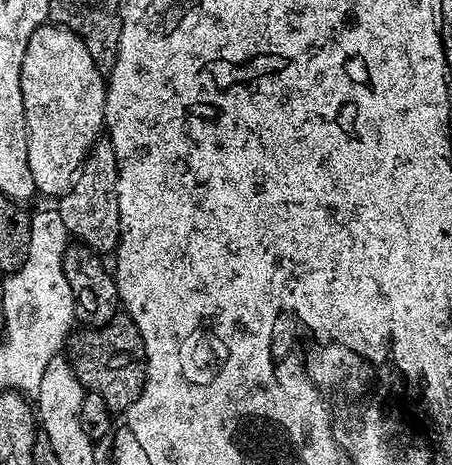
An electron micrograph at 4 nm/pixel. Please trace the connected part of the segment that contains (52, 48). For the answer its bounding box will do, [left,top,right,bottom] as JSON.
[21,23,107,199]

